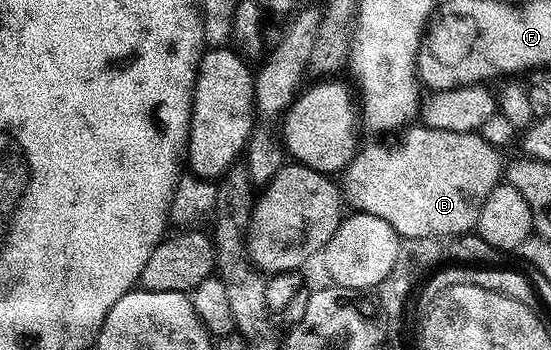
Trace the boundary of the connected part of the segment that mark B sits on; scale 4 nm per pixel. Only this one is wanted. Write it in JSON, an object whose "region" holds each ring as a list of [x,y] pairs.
{"region":[[[412,126],[404,134],[397,142],[396,148],[391,148],[388,144],[368,144],[357,151],[351,162],[342,170],[343,203],[347,207],[349,204],[349,209],[374,214],[374,218],[390,222],[390,226],[394,226],[394,230],[405,240],[431,236],[460,238],[471,233],[479,225],[480,211],[490,190],[494,190],[494,186],[501,183],[501,153],[491,148],[476,132]]]}

